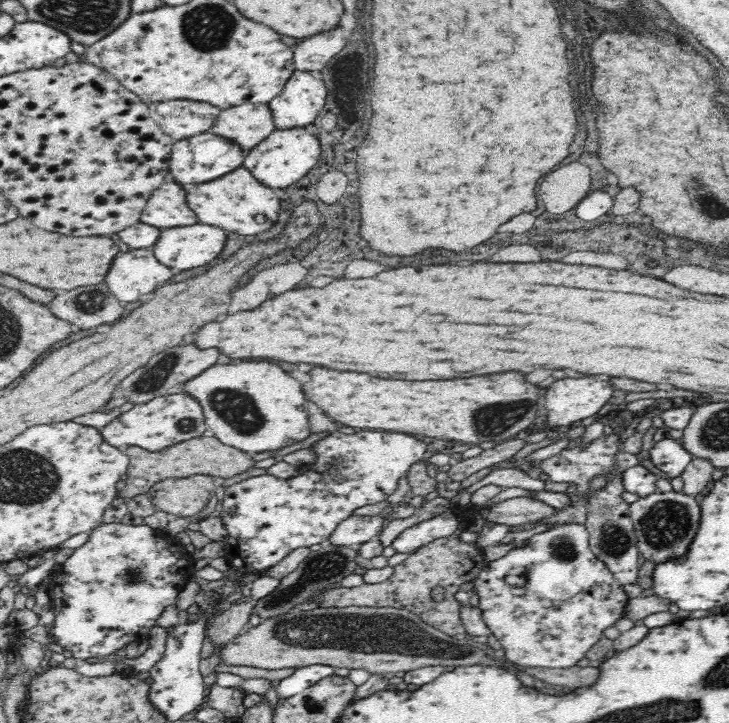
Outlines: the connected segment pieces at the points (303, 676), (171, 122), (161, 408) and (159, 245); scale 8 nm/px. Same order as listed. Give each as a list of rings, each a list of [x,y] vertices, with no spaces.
[[[321,664],[298,668],[291,676],[280,680],[278,686],[275,687],[278,698],[284,700],[284,698],[290,698],[290,696],[296,696],[319,680],[332,676],[333,672],[332,666],[322,666]]]
[[[193,100],[152,103],[149,109],[152,119],[175,141],[209,132],[221,111],[211,104]]]
[[[177,390],[168,396],[158,396],[148,402],[138,403],[132,410],[114,418],[101,430],[104,442],[108,442],[114,448],[136,446],[148,452],[160,452],[164,448],[200,438],[205,434],[209,434],[209,431],[200,403]]]
[[[192,224],[192,226],[161,229],[156,244],[150,249],[160,264],[164,264],[168,268],[176,268],[176,270],[190,270],[190,268],[204,266],[204,264],[212,262],[214,258],[218,258],[220,252],[224,250],[224,246],[226,246],[224,230],[212,228],[208,224]]]

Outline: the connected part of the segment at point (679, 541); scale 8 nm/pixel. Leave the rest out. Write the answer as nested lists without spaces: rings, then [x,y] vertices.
[[[682,492],[654,493],[629,504],[629,515],[637,536],[638,550],[646,560],[666,562],[684,556],[689,542],[694,538],[701,519],[701,505]]]

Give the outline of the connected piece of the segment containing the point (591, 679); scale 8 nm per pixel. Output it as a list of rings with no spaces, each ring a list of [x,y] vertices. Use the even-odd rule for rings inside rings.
[[[591,664],[589,667],[572,666],[570,668],[525,668],[524,666],[517,666],[526,670],[529,674],[536,677],[537,680],[543,681],[548,686],[568,686],[568,688],[577,690],[584,687],[590,687],[596,680],[600,678],[600,669],[598,665]]]

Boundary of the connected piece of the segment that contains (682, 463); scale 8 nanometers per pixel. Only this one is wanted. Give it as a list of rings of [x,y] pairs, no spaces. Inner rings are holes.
[[[671,437],[655,442],[652,448],[648,450],[648,456],[652,464],[671,479],[681,476],[693,458],[689,452],[684,450],[679,441]]]

